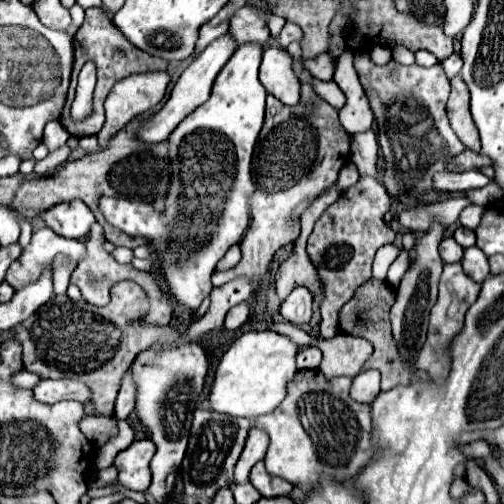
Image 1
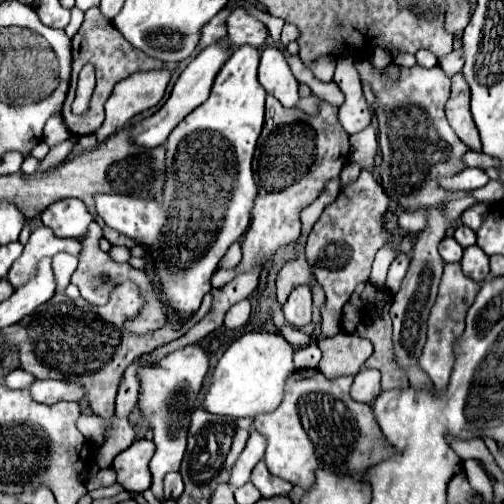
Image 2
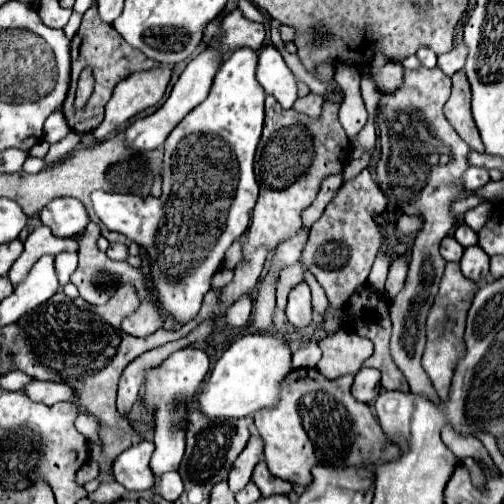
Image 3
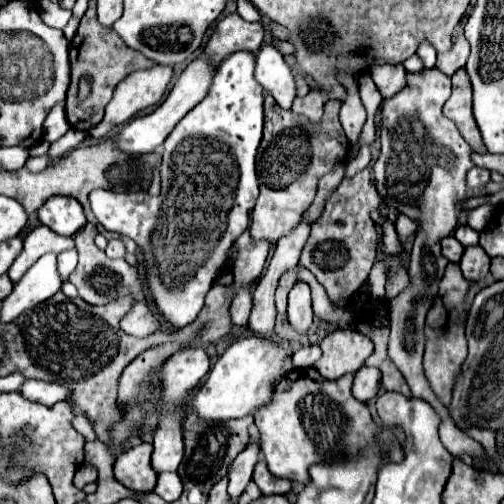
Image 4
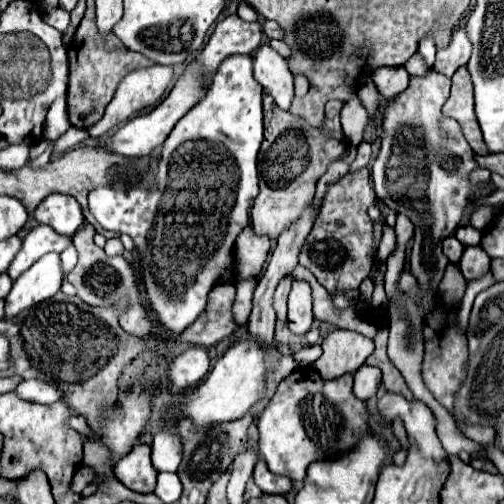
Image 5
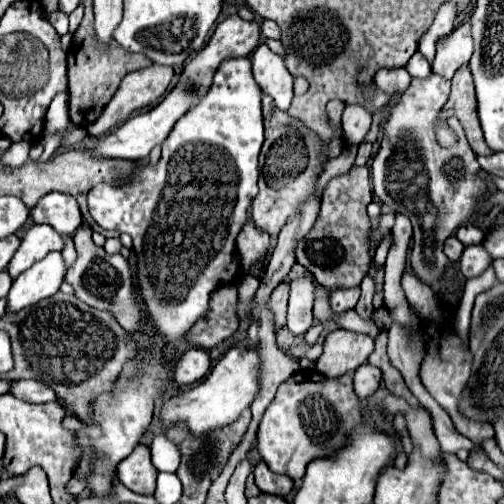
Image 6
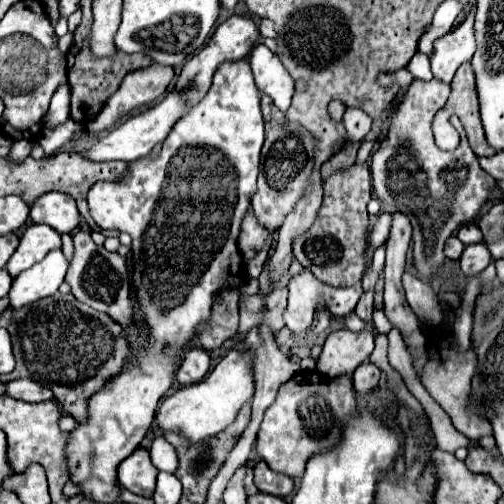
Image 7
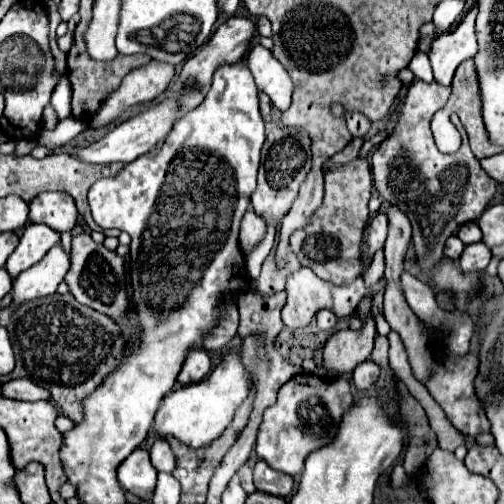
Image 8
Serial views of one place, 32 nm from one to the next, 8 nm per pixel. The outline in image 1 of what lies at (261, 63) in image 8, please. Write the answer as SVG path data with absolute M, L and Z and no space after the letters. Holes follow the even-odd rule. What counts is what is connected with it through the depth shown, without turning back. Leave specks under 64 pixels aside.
M270 46L264 50L260 82L282 104L294 106L300 102L300 80L292 68L292 56L284 48Z

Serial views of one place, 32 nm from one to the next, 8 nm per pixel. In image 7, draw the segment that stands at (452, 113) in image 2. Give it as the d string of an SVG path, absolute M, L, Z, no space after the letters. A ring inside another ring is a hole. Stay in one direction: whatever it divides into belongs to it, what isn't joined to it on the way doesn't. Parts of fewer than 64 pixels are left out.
M470 62L462 64L452 80L452 94L444 106L450 114L456 114L466 130L468 142L474 150L476 156L492 156L496 150L488 146L484 128L480 122L480 112L478 112L478 96L476 96L476 82L474 82L474 72Z

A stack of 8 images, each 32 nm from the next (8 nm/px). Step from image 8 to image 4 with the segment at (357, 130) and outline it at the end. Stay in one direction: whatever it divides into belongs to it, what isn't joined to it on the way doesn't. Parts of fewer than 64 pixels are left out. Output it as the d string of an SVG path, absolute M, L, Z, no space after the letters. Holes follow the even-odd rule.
M340 76L340 84L348 88L348 96L340 108L340 124L348 140L358 140L362 126L366 122L366 110L358 96L358 76Z

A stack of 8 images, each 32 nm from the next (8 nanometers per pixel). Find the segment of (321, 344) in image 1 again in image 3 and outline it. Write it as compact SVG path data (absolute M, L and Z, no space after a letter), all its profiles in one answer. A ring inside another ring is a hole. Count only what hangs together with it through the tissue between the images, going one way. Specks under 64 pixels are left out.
M346 328L322 338L318 346L322 348L322 358L316 368L328 376L328 380L340 378L344 374L356 374L364 360L372 356L372 342Z

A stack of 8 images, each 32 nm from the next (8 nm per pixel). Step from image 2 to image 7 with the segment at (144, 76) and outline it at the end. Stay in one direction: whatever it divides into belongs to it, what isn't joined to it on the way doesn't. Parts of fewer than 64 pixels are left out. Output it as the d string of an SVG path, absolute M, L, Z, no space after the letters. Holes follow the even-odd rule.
M156 62L150 64L148 68L140 68L140 70L126 74L120 88L104 104L96 120L86 124L86 130L100 134L112 128L118 120L126 118L134 108L154 102L166 92L172 76L174 76L172 66L162 66Z

